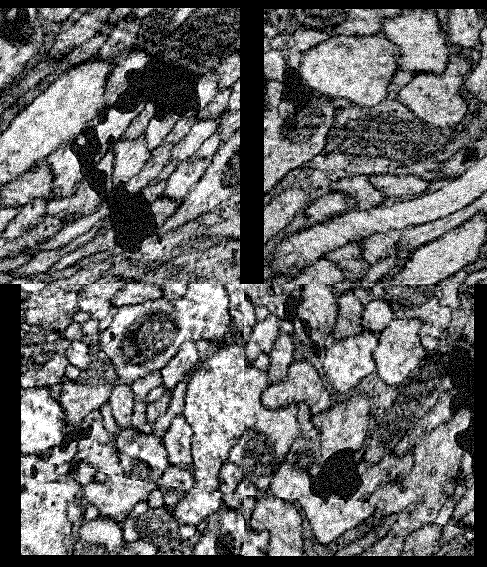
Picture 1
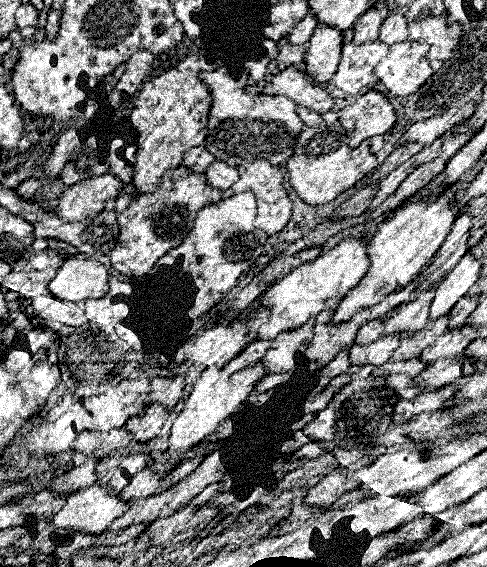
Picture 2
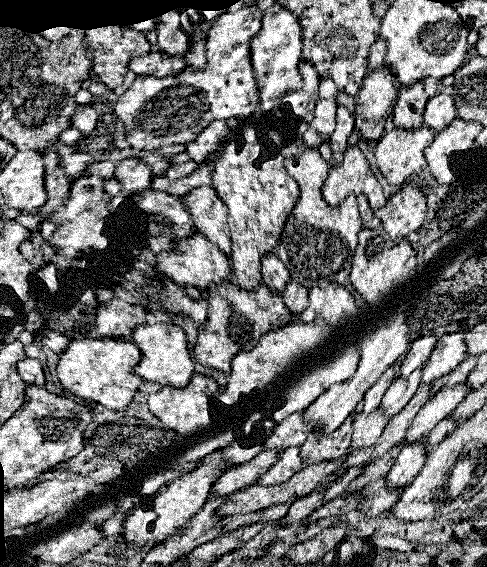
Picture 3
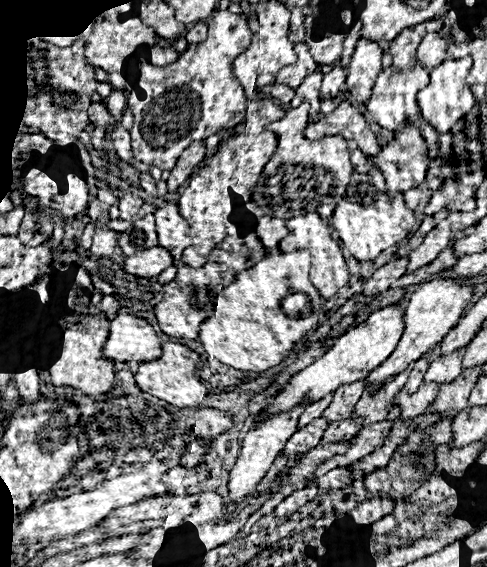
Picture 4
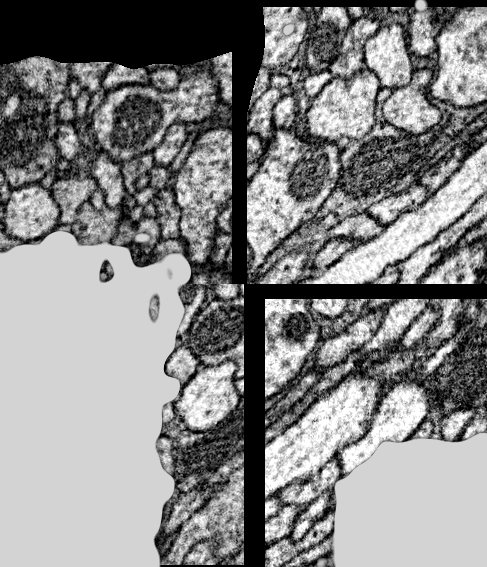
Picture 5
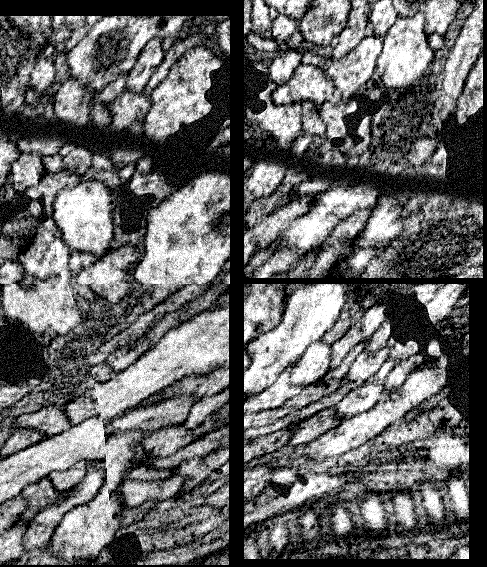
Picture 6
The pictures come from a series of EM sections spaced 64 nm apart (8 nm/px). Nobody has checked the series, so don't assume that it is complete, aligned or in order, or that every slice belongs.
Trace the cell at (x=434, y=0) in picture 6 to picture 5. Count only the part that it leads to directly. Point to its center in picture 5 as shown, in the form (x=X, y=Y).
(x=223, y=333)

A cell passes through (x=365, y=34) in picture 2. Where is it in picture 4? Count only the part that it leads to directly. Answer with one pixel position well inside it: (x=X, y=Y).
(x=404, y=49)

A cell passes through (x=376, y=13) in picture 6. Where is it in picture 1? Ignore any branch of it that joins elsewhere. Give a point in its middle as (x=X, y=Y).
(x=377, y=314)

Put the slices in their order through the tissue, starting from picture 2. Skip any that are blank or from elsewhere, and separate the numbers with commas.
2, 4, 3, 1, 5, 6

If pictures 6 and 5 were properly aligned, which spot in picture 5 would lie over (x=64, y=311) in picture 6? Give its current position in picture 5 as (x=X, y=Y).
(x=362, y=120)

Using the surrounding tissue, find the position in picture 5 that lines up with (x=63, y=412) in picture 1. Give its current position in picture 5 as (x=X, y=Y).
(x=54, y=206)

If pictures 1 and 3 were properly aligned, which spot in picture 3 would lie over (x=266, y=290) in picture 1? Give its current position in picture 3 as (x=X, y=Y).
(x=335, y=59)

